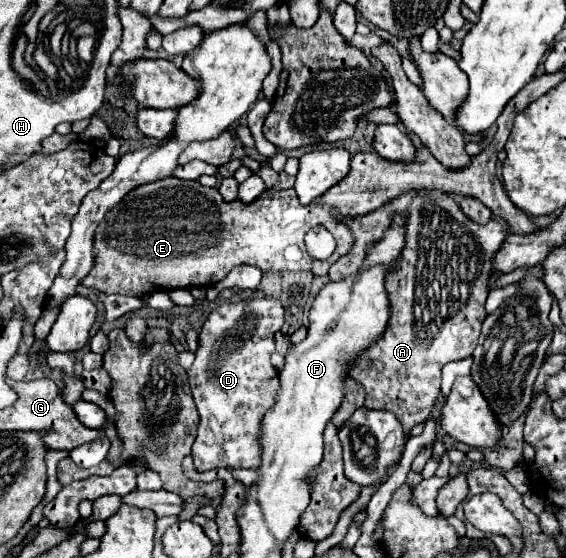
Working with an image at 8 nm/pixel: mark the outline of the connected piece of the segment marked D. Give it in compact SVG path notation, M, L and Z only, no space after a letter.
M273 296L241 300L237 304L215 308L199 332L199 348L195 352L195 362L189 368L189 386L199 410L199 432L191 450L195 470L207 472L213 468L257 468L257 428L261 426L261 416L273 404L273 392L279 384L271 380L277 378L277 370L271 366L271 354L275 352L275 332L285 322L285 310L281 302Z

